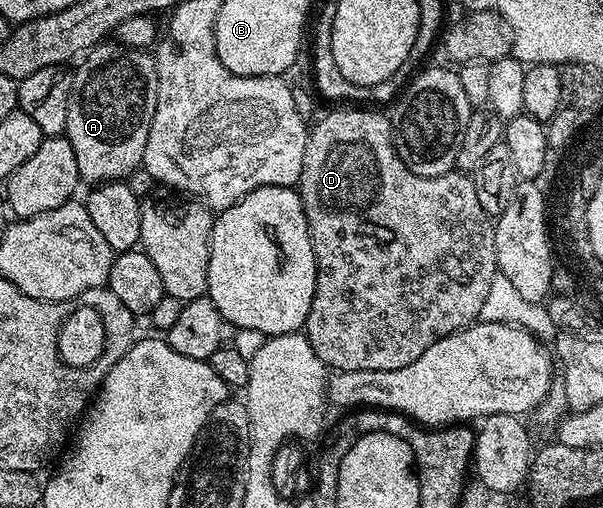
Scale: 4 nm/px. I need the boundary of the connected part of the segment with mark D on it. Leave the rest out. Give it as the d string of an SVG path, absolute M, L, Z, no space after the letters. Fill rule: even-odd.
M334 108L331 114L324 115L315 126L313 123L306 140L304 168L296 187L304 204L304 216L308 220L308 232L318 269L316 292L312 296L312 308L308 312L304 333L312 344L312 352L316 352L318 359L334 372L388 372L392 368L405 368L412 364L412 360L418 359L427 348L432 348L436 340L479 321L484 300L488 300L488 288L492 288L492 280L499 273L492 218L484 212L484 208L480 208L473 177L466 172L451 172L429 178L412 172L394 149L394 133L390 131L389 117L385 113L373 114L370 110L373 109Z

